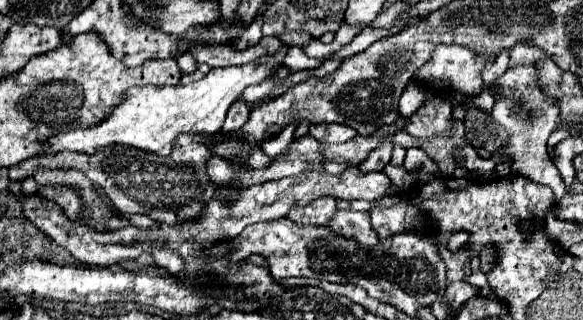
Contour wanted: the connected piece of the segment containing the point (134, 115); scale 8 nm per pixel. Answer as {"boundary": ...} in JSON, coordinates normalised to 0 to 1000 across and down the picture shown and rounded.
{"boundary":[[[494,144],[477,156],[467,175],[449,175],[436,194],[415,206],[391,206],[391,213],[364,213],[346,250],[329,263],[302,263],[302,269],[247,269],[240,281],[220,281],[213,319],[199,331],[199,344],[168,394],[158,400],[134,400],[113,413],[99,431],[82,438],[82,463],[72,481],[99,481],[106,475],[144,475],[151,488],[165,481],[168,463],[182,456],[220,456],[237,463],[247,475],[264,475],[274,488],[288,488],[295,456],[309,419],[370,419],[377,413],[388,344],[395,325],[415,294],[415,281],[429,263],[443,263],[453,244],[467,238],[470,206],[480,206]]]}

